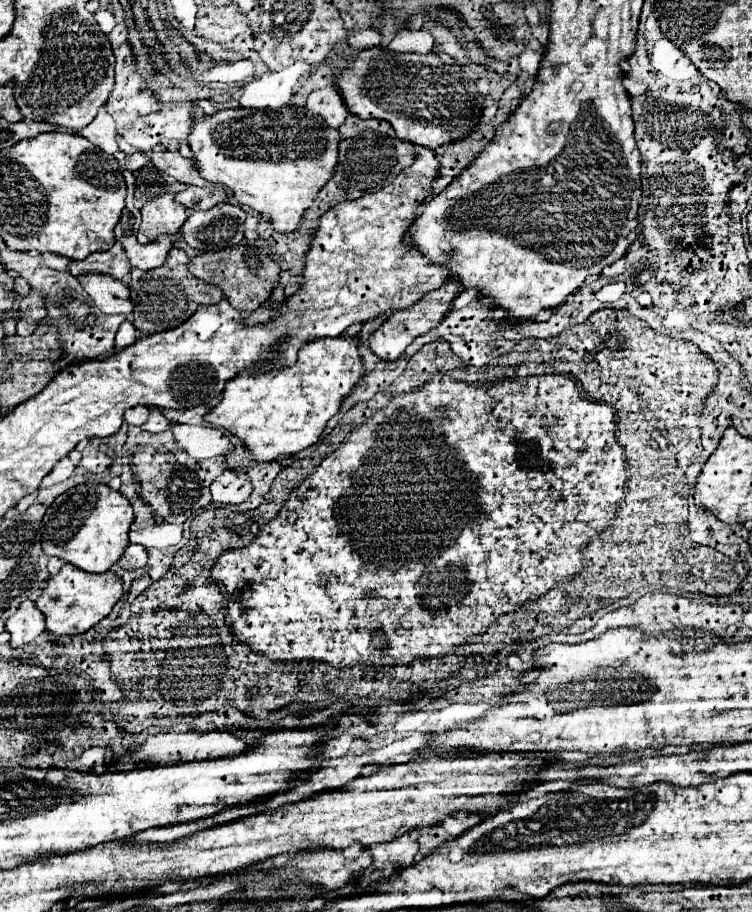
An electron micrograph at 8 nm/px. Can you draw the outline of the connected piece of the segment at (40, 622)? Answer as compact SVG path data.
M25 600L19 610L7 620L7 632L11 634L13 648L29 644L41 632L45 632L45 618L33 600Z

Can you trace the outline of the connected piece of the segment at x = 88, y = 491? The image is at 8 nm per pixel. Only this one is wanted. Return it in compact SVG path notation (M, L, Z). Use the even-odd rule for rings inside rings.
M85 482L55 498L43 518L41 542L47 556L57 556L85 572L107 572L129 546L127 532L133 522L129 500L107 484Z

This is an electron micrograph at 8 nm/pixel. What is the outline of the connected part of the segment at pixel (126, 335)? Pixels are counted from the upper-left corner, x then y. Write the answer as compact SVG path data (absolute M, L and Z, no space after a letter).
M125 320L121 326L119 326L119 332L115 336L115 350L123 350L125 346L131 346L135 340L139 340L141 334L139 330L135 330L135 326L131 326L129 320Z

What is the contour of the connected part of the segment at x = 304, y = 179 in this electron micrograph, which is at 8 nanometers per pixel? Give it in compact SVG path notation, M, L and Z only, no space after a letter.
M287 106L285 110L219 110L211 116L193 114L193 130L187 138L193 152L199 176L207 182L217 182L227 186L239 204L253 208L255 212L269 216L277 232L293 232L299 228L303 214L309 210L319 190L329 182L337 166L339 132L307 108Z

